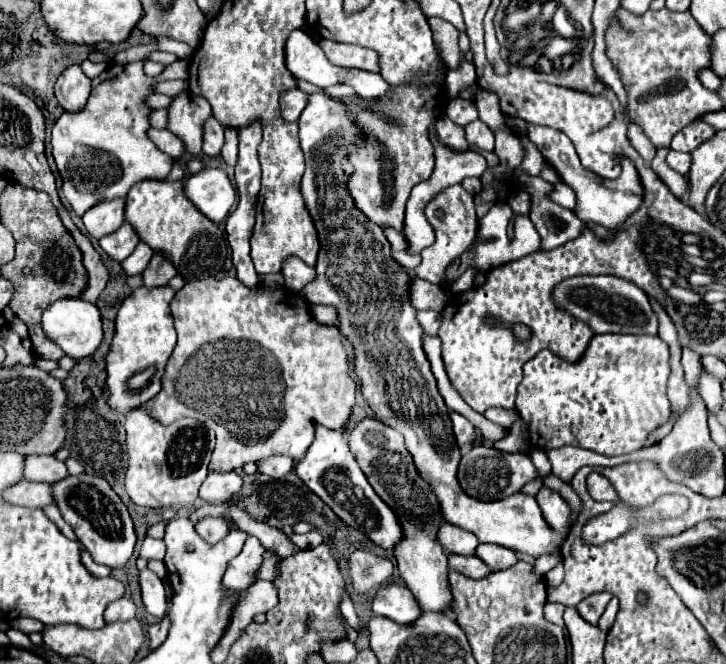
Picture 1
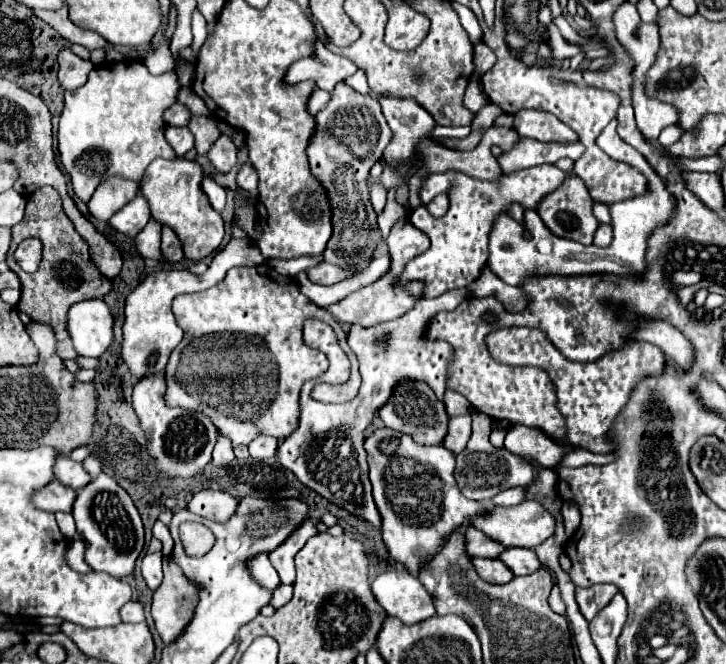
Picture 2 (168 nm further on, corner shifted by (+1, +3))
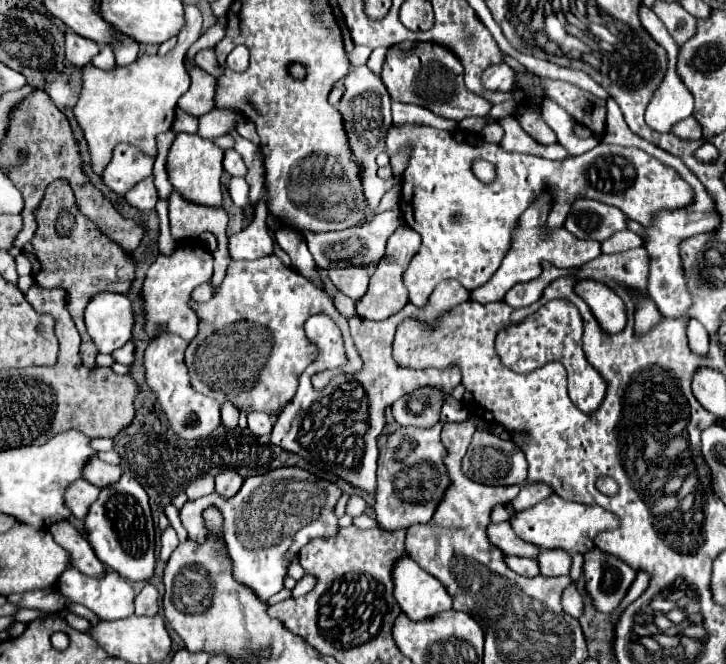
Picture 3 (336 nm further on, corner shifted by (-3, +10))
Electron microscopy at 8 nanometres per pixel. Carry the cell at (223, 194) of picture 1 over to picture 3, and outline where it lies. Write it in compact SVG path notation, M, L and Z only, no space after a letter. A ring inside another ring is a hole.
M233 177L231 183L229 183L229 193L231 193L231 199L233 199L233 203L237 207L245 209L245 207L251 205L251 201L249 201L249 185L247 185L245 179Z

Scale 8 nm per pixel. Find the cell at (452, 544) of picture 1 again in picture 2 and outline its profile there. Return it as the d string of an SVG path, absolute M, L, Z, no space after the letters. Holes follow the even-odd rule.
M475 528L465 530L465 550L469 556L481 556L481 558L497 558L499 552L503 550L501 544L489 540L483 532Z

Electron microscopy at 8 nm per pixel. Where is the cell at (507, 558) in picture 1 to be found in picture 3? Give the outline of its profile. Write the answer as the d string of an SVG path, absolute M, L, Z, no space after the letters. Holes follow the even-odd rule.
M549 549L541 551L537 557L541 565L541 573L545 577L559 577L559 575L569 575L571 569L571 555L561 549Z

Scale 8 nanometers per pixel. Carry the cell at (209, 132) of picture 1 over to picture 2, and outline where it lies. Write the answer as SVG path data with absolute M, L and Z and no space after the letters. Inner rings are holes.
M221 134L221 136L213 142L213 146L211 146L211 150L209 150L207 156L209 156L211 164L213 164L219 172L223 172L223 174L227 174L227 172L237 164L237 148L235 148L235 144L231 142L231 138L225 136L225 134Z

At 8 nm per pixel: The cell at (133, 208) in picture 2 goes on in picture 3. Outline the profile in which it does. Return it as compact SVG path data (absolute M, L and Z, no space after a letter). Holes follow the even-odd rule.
M147 177L143 181L139 181L127 195L125 199L129 201L129 205L141 209L141 211L149 211L155 207L157 203L157 189L153 185L153 177Z

